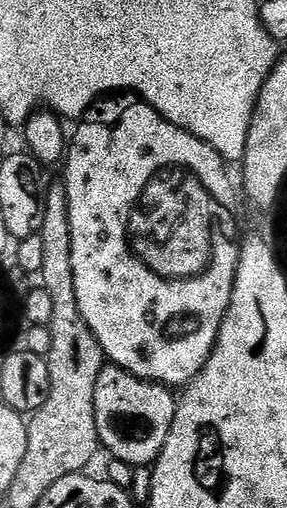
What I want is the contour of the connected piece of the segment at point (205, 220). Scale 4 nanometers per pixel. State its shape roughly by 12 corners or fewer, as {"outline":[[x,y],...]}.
{"outline":[[132,92],[63,163],[106,359],[184,388],[241,254],[227,163]]}

